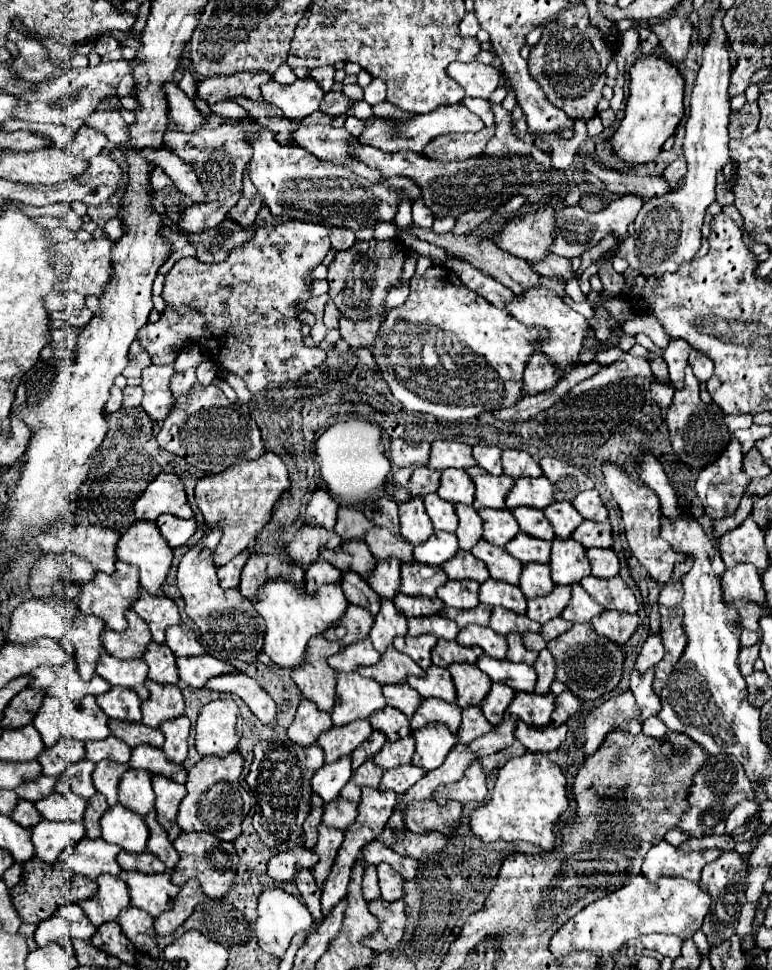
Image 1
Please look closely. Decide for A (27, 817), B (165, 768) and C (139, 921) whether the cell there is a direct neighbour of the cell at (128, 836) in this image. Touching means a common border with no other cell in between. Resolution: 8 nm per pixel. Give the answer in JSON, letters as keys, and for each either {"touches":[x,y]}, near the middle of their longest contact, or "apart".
{"A":"apart","B":"apart","C":"apart"}

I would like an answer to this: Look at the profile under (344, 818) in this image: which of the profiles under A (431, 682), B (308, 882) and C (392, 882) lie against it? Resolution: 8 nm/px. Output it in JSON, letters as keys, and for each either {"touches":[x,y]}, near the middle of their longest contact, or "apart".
{"A":"apart","B":"apart","C":"apart"}

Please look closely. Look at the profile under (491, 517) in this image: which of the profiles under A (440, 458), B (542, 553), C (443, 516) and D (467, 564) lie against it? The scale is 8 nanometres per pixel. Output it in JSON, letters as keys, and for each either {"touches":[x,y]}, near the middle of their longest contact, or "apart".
{"A":"apart","B":{"touches":[512,537]},"C":"apart","D":"apart"}

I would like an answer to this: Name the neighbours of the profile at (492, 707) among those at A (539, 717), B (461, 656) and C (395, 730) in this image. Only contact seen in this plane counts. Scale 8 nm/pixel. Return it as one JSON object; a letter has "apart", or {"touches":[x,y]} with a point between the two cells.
{"A":{"touches":[510,703]},"B":"apart","C":"apart"}

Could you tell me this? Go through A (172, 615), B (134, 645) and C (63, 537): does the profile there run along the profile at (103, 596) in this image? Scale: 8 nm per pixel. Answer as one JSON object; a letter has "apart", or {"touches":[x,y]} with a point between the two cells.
{"A":{"touches":[135,598]},"B":{"touches":[126,623]},"C":{"touches":[106,573]}}

